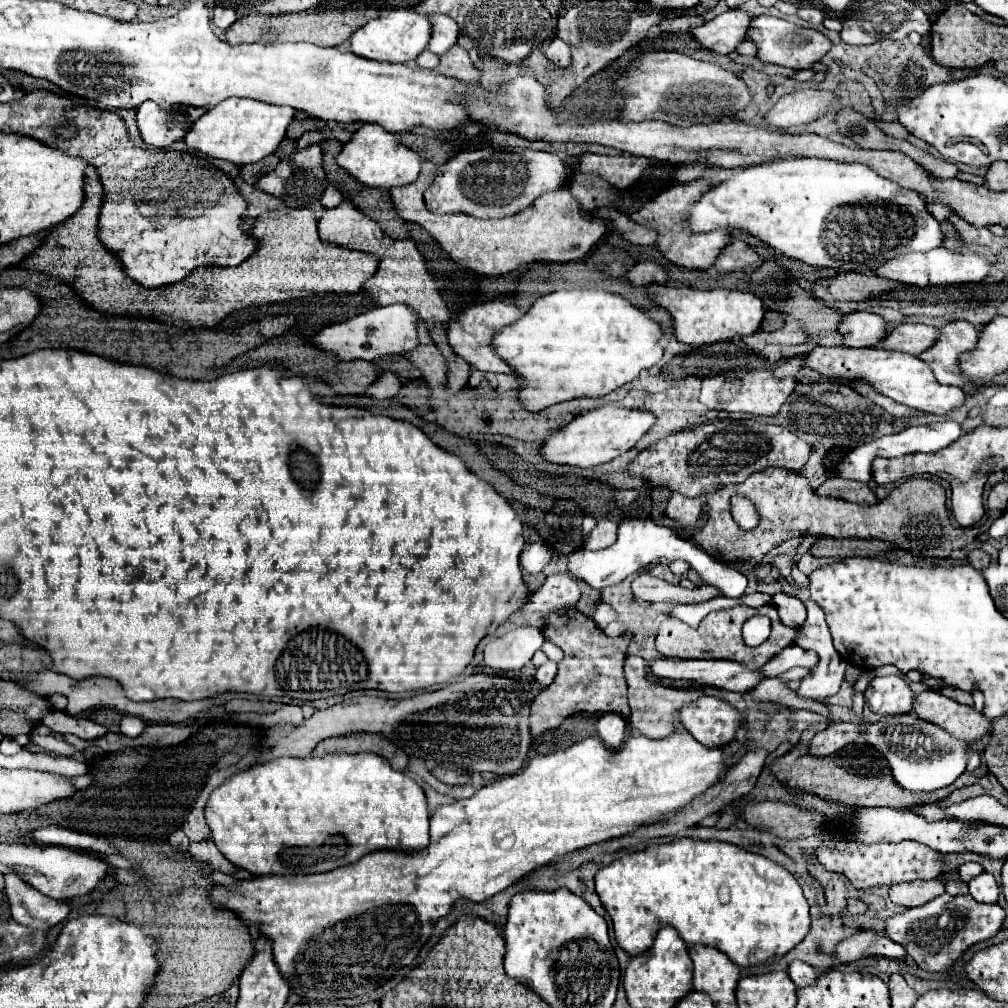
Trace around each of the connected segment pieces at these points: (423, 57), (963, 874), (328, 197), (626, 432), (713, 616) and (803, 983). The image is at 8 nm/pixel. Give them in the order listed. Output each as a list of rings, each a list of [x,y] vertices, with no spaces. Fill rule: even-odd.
[[[424,51],[424,53],[420,53],[420,57],[416,57],[414,63],[418,67],[424,67],[424,69],[436,69],[438,63],[440,63],[440,59],[438,59],[438,55],[434,55],[430,51]]]
[[[970,861],[970,863],[964,863],[964,865],[960,865],[960,867],[958,867],[960,879],[962,879],[962,881],[966,881],[966,883],[968,883],[970,879],[974,879],[980,871],[984,871],[984,869],[982,869],[978,863],[972,863],[972,861]]]
[[[330,185],[330,187],[322,193],[320,203],[322,203],[322,207],[326,207],[326,209],[334,209],[336,205],[342,203],[342,193],[340,193],[334,185]]]
[[[604,405],[600,409],[574,417],[558,433],[546,437],[540,447],[540,455],[546,461],[556,465],[572,465],[582,469],[610,463],[618,455],[632,449],[638,443],[638,439],[654,425],[654,421],[656,421],[654,415],[642,409],[624,409],[616,405]]]
[[[736,605],[732,609],[712,611],[710,615],[706,615],[702,619],[698,629],[688,627],[680,619],[662,621],[662,625],[658,627],[658,633],[656,633],[656,649],[664,657],[672,657],[672,659],[730,659],[730,661],[740,661],[742,665],[748,665],[750,669],[756,669],[756,665],[762,667],[766,661],[770,661],[774,655],[778,655],[784,647],[792,645],[794,643],[792,639],[796,637],[796,633],[798,633],[798,629],[790,629],[778,619],[778,611],[774,605],[764,605],[760,609]],[[754,615],[768,615],[772,621],[772,633],[770,633],[768,641],[764,641],[760,647],[752,649],[752,647],[744,645],[742,625],[744,625],[744,621],[748,621]]]
[[[794,961],[790,967],[788,967],[788,975],[790,979],[796,983],[796,987],[808,987],[808,985],[814,985],[816,983],[816,969],[812,969],[810,965],[802,963],[802,961]]]

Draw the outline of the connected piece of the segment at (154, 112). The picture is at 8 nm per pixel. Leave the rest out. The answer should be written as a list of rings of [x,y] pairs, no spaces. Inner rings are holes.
[[[146,101],[136,109],[136,123],[142,141],[158,149],[170,147],[174,141],[180,141],[188,131],[184,115],[176,111],[160,111],[154,101]]]

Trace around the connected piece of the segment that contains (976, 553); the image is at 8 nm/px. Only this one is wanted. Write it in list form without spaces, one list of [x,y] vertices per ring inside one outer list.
[[[974,549],[968,553],[968,563],[974,567],[974,569],[982,569],[982,567],[988,567],[990,565],[990,555],[982,549]]]

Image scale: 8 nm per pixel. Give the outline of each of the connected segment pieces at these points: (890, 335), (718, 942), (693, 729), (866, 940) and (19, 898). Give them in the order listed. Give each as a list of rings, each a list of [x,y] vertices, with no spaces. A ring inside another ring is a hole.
[[[900,323],[900,325],[892,327],[892,331],[888,331],[886,337],[884,337],[884,341],[880,341],[880,345],[876,345],[876,347],[888,349],[888,351],[902,351],[902,353],[918,355],[918,353],[926,351],[930,345],[934,345],[936,339],[938,339],[938,329],[936,327],[930,327],[930,325],[914,325],[914,323]]]
[[[678,839],[674,843],[626,855],[598,871],[596,893],[612,919],[618,945],[630,957],[648,949],[660,927],[670,925],[688,945],[716,947],[738,967],[754,967],[768,959],[784,957],[810,931],[808,903],[792,873],[762,855],[754,855],[742,847],[722,841]]]
[[[706,695],[680,709],[680,719],[692,737],[708,747],[728,745],[742,725],[742,715],[730,703]]]
[[[858,931],[852,937],[840,941],[834,949],[834,955],[840,959],[840,963],[852,963],[862,957],[870,955],[884,955],[890,959],[902,959],[906,957],[906,949],[902,945],[896,945],[890,941],[884,933],[872,933],[872,931]]]
[[[6,875],[6,897],[10,899],[12,917],[20,925],[32,929],[44,929],[62,923],[72,911],[72,905],[64,901],[54,901],[44,897],[30,885],[26,885],[18,875]]]

